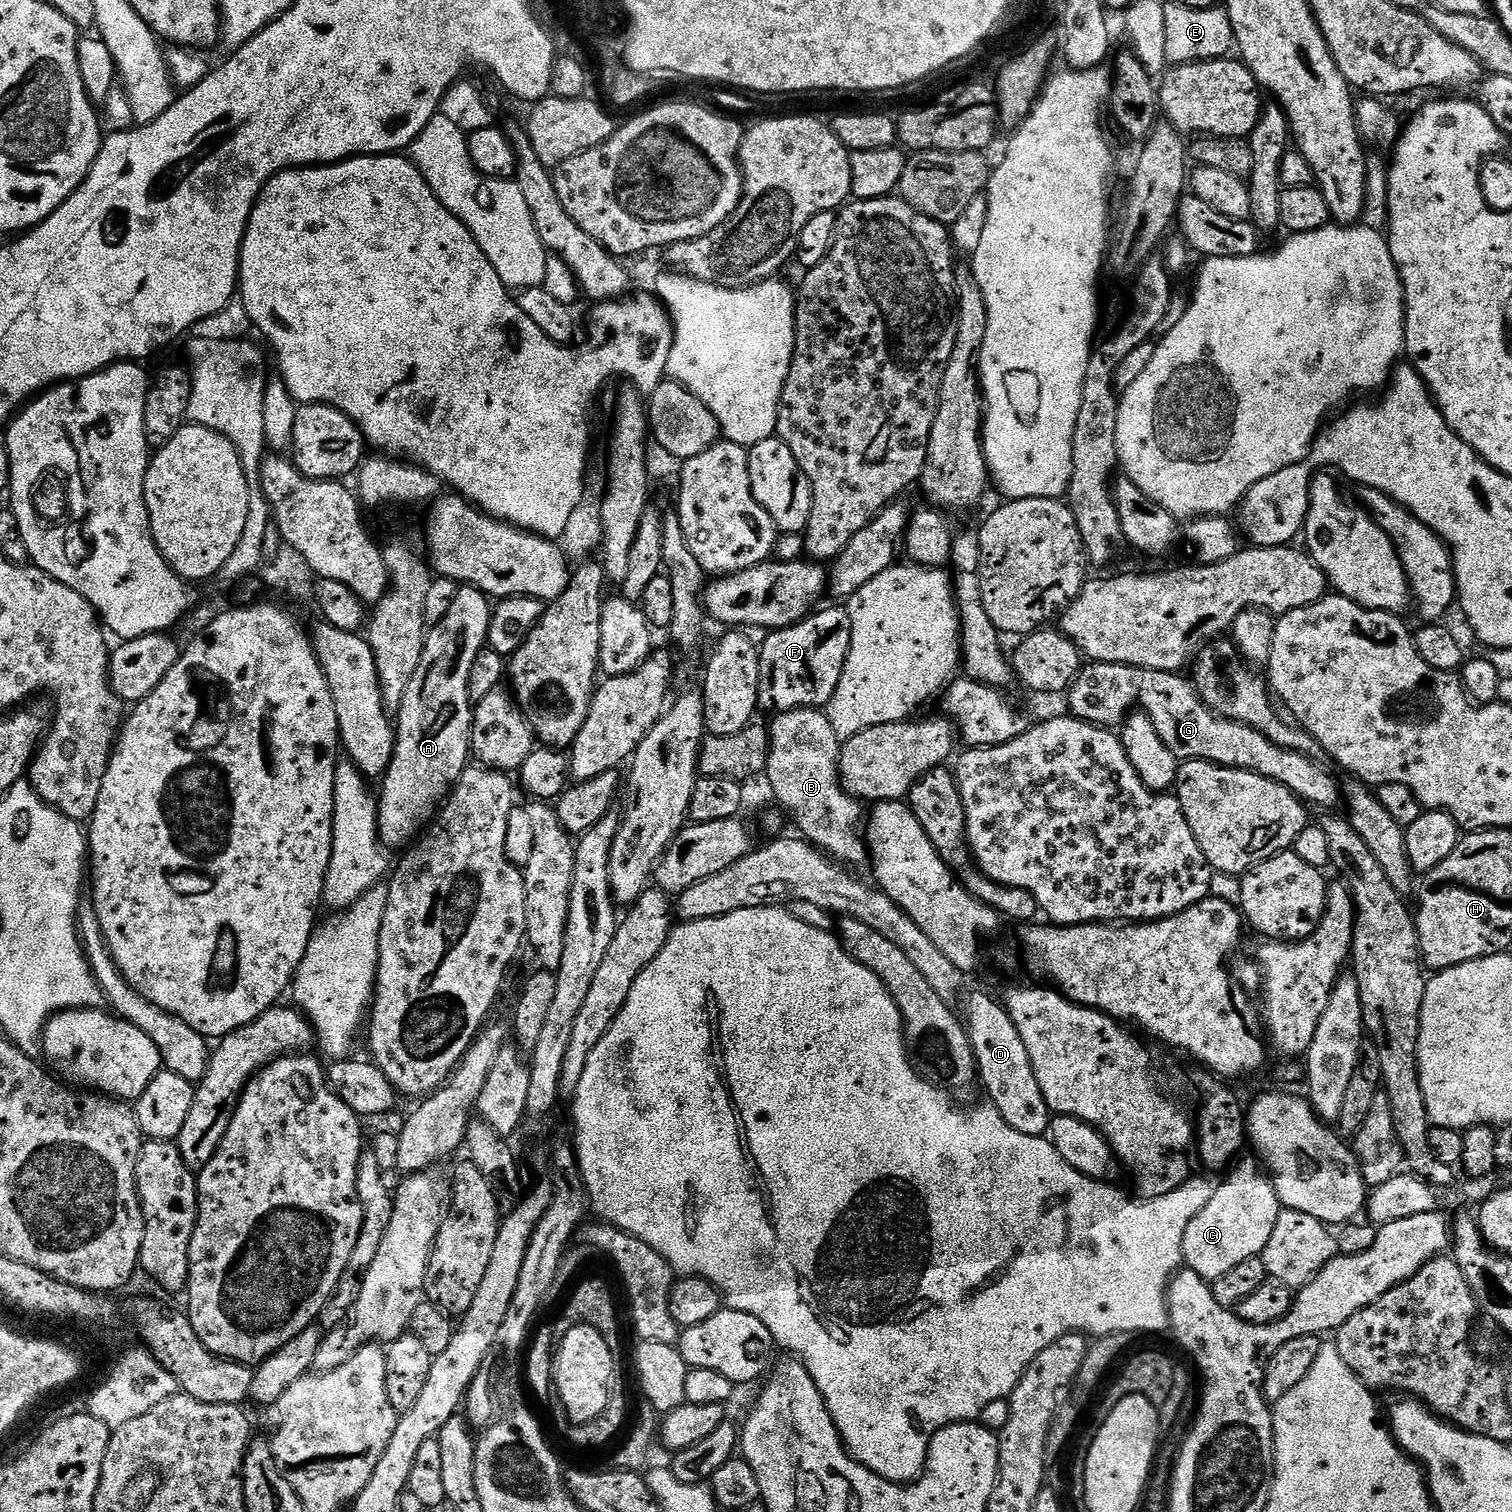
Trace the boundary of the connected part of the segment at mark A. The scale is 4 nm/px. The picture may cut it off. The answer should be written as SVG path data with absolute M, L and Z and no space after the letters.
M461 585L453 605L450 606L449 614L442 618L442 622L429 629L425 635L425 642L422 654L422 660L419 662L418 670L414 672L413 681L410 682L409 689L406 690L405 697L402 700L402 706L396 713L396 744L395 753L392 756L391 766L385 772L381 783L382 792L378 794L377 808L379 810L379 838L381 845L388 850L391 848L405 847L411 843L433 819L443 800L449 795L455 783L459 780L461 774L467 768L471 757L472 741L472 714L474 711L474 702L469 698L469 678L470 671L473 670L474 661L481 650L487 645L490 620L492 618L492 602L484 592L468 585Z

